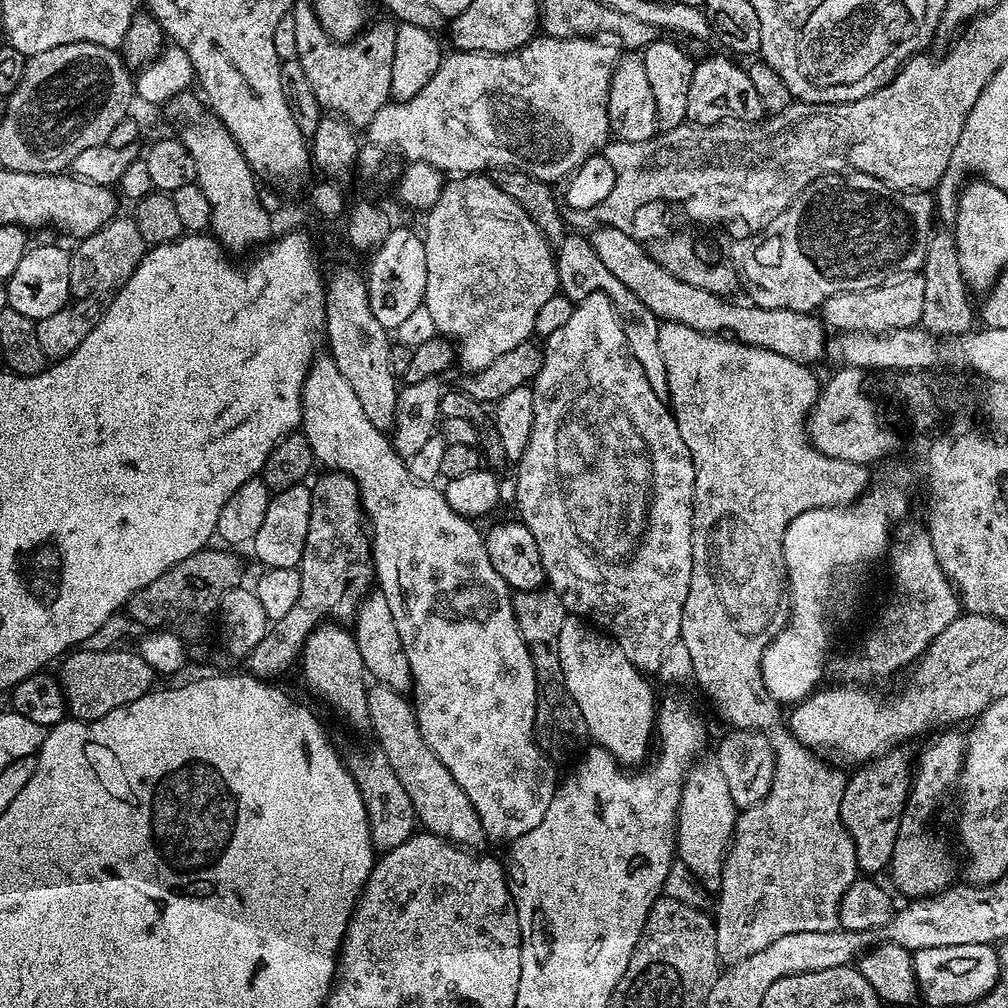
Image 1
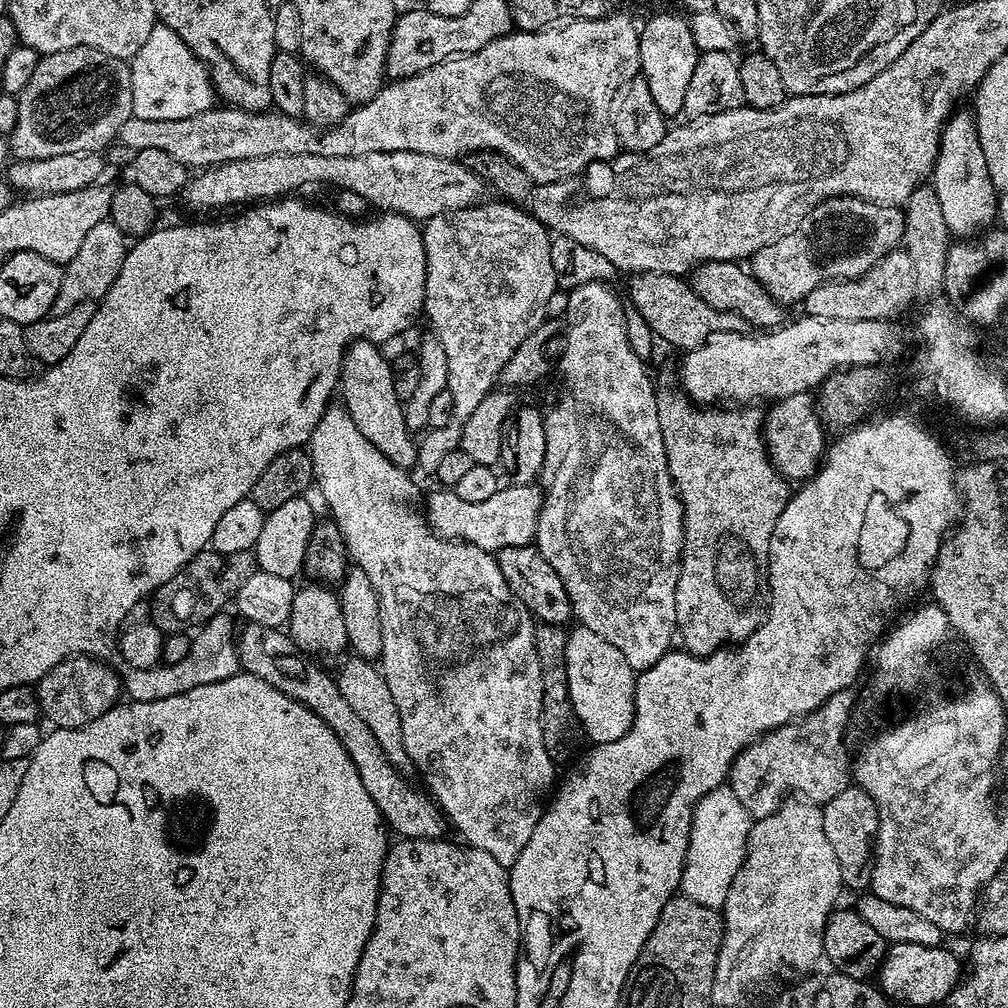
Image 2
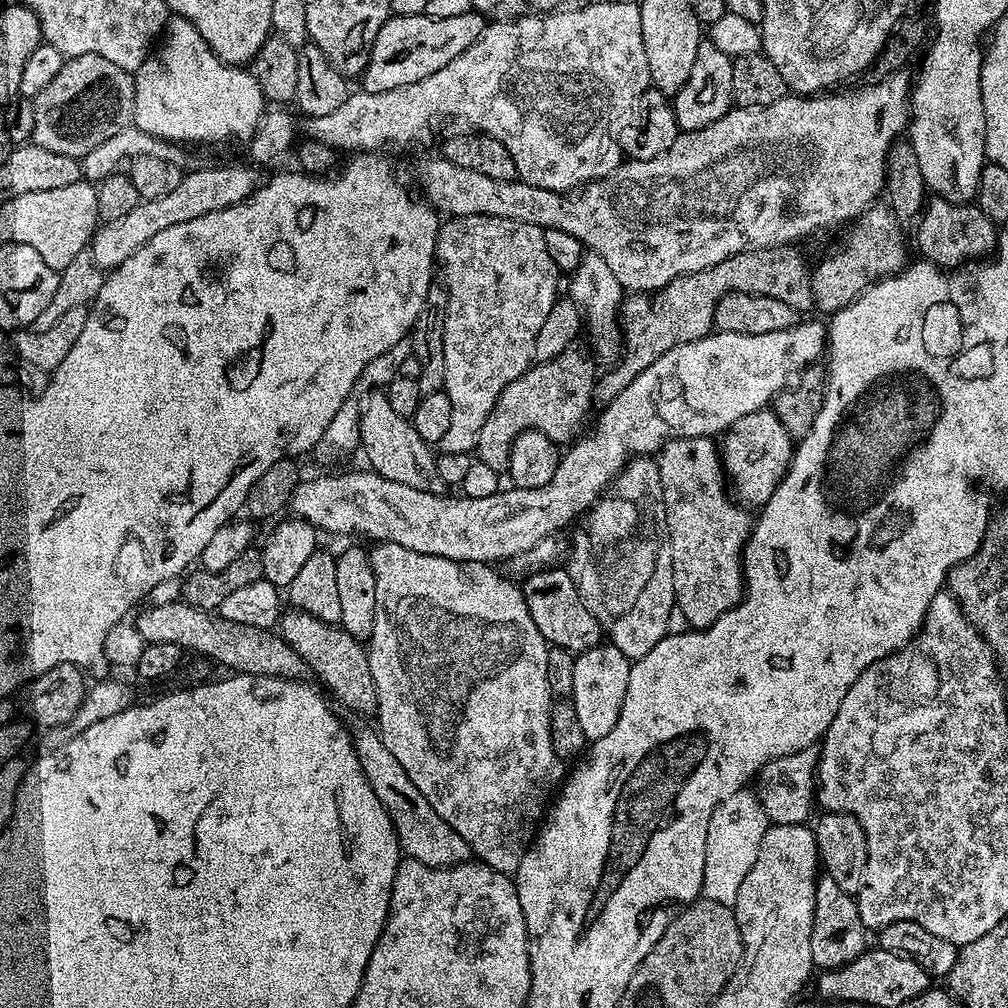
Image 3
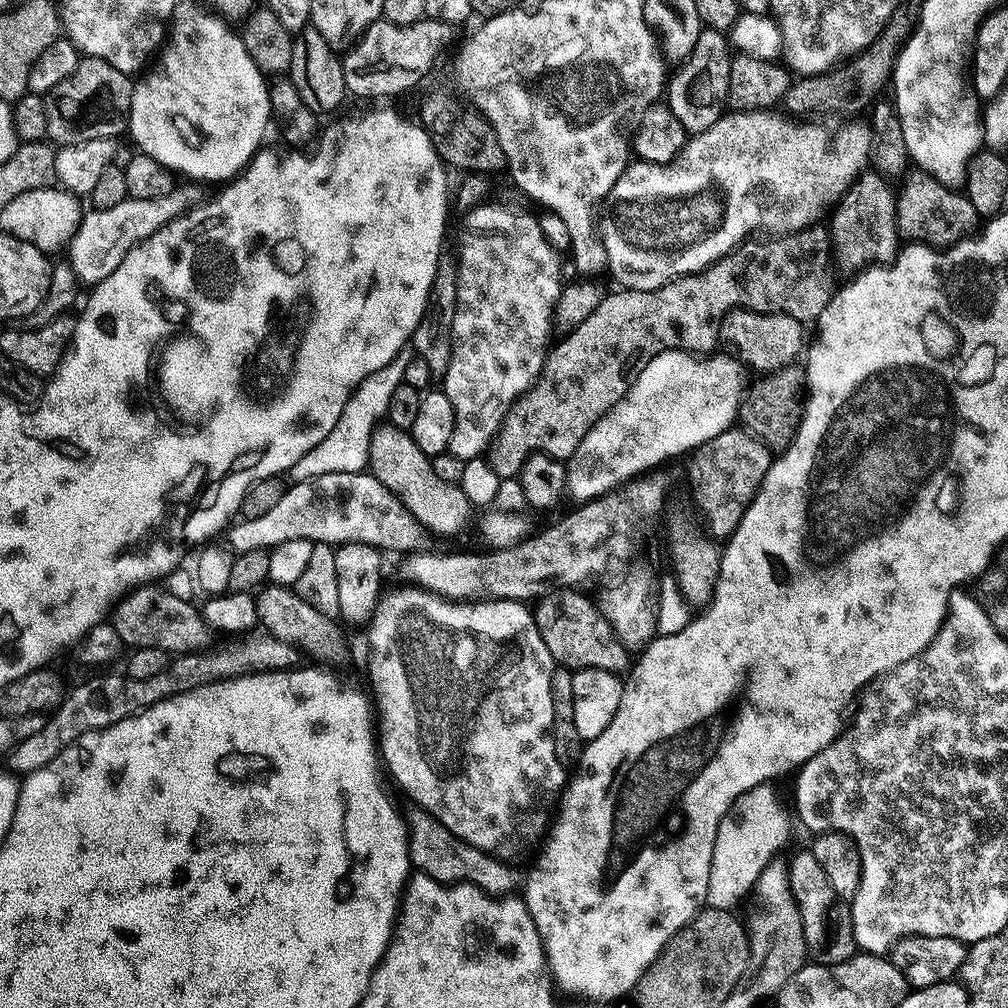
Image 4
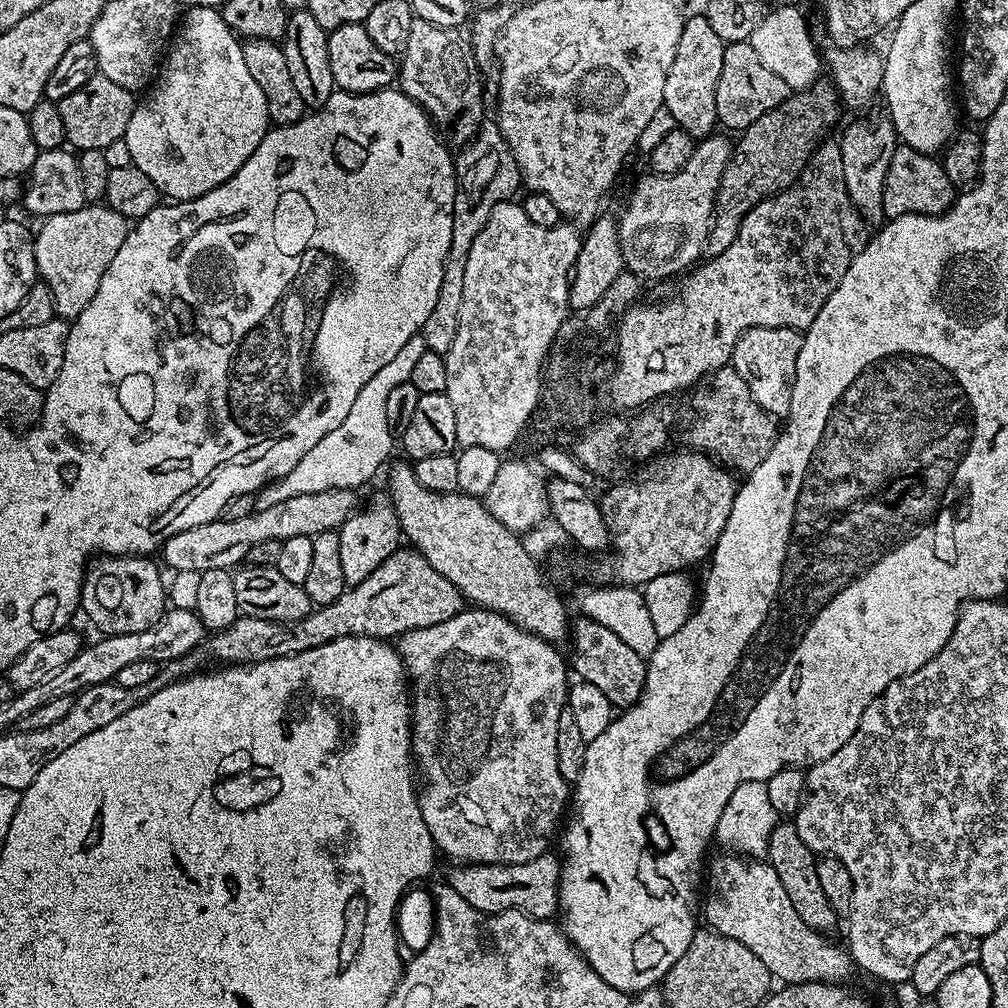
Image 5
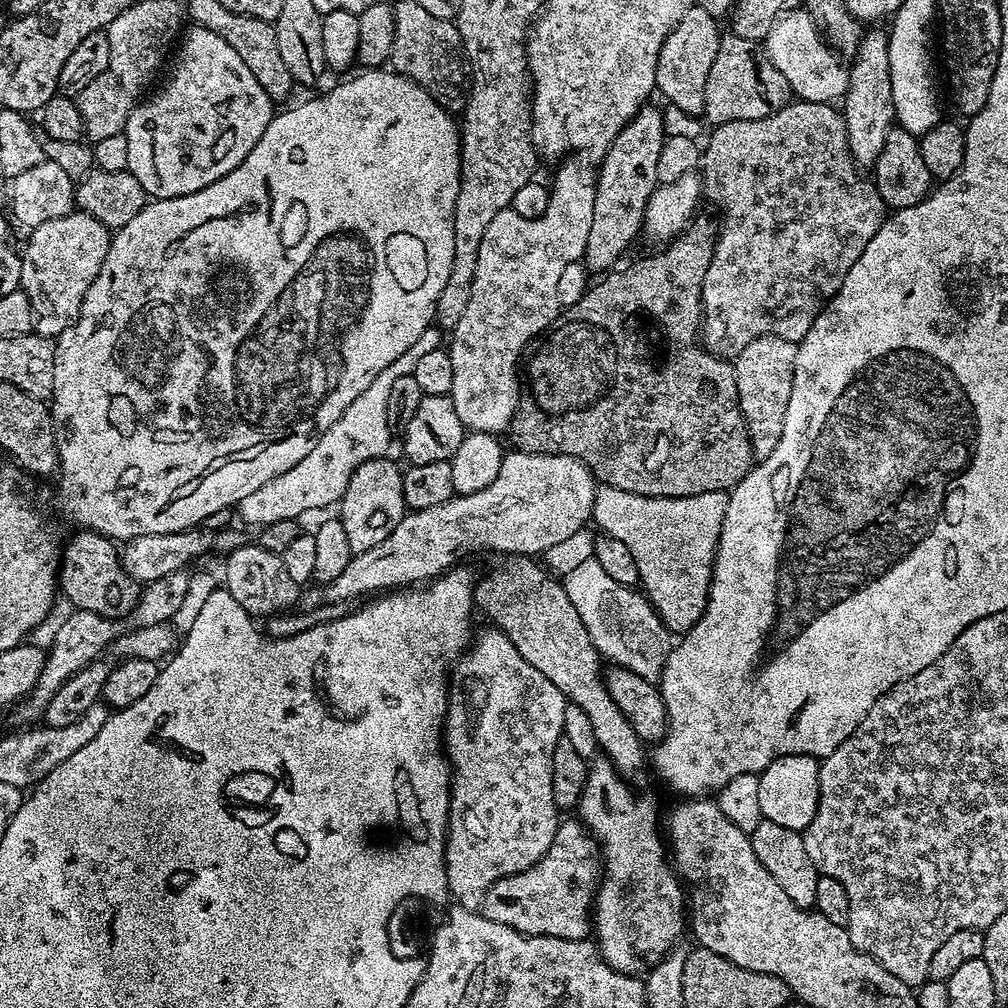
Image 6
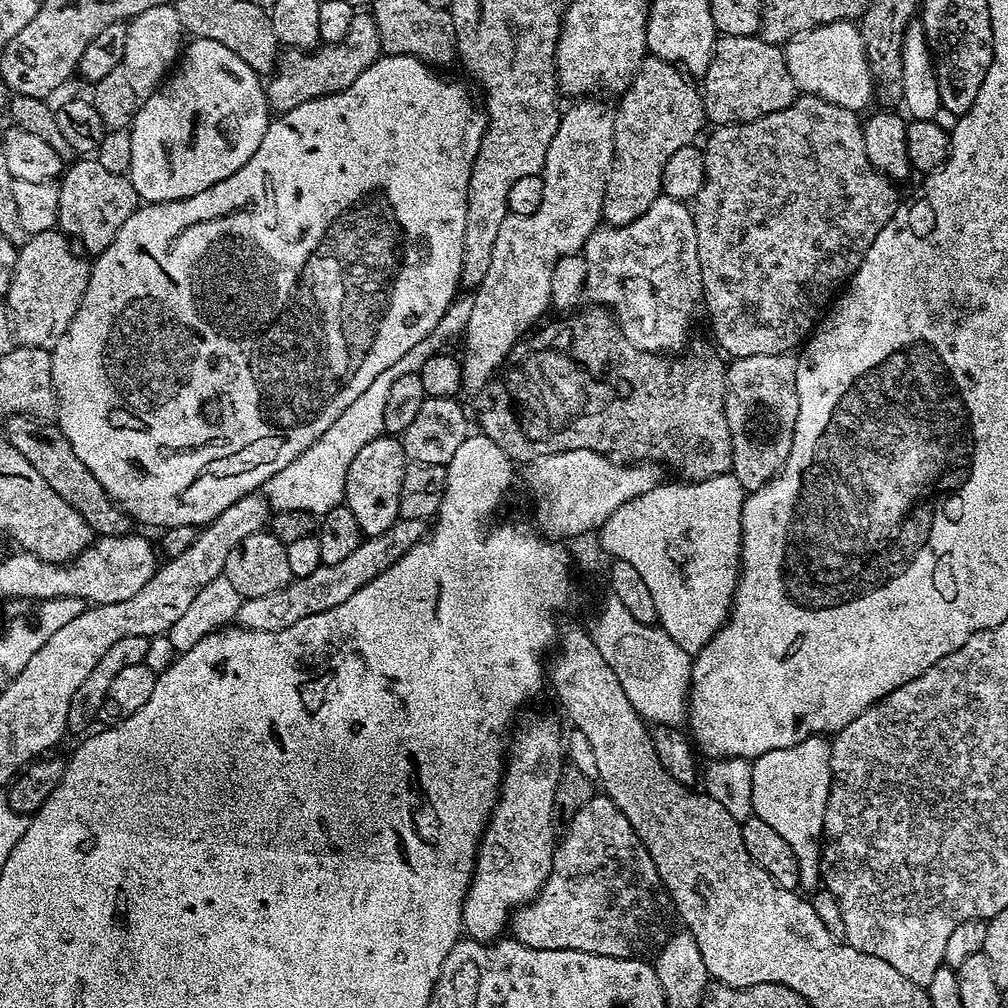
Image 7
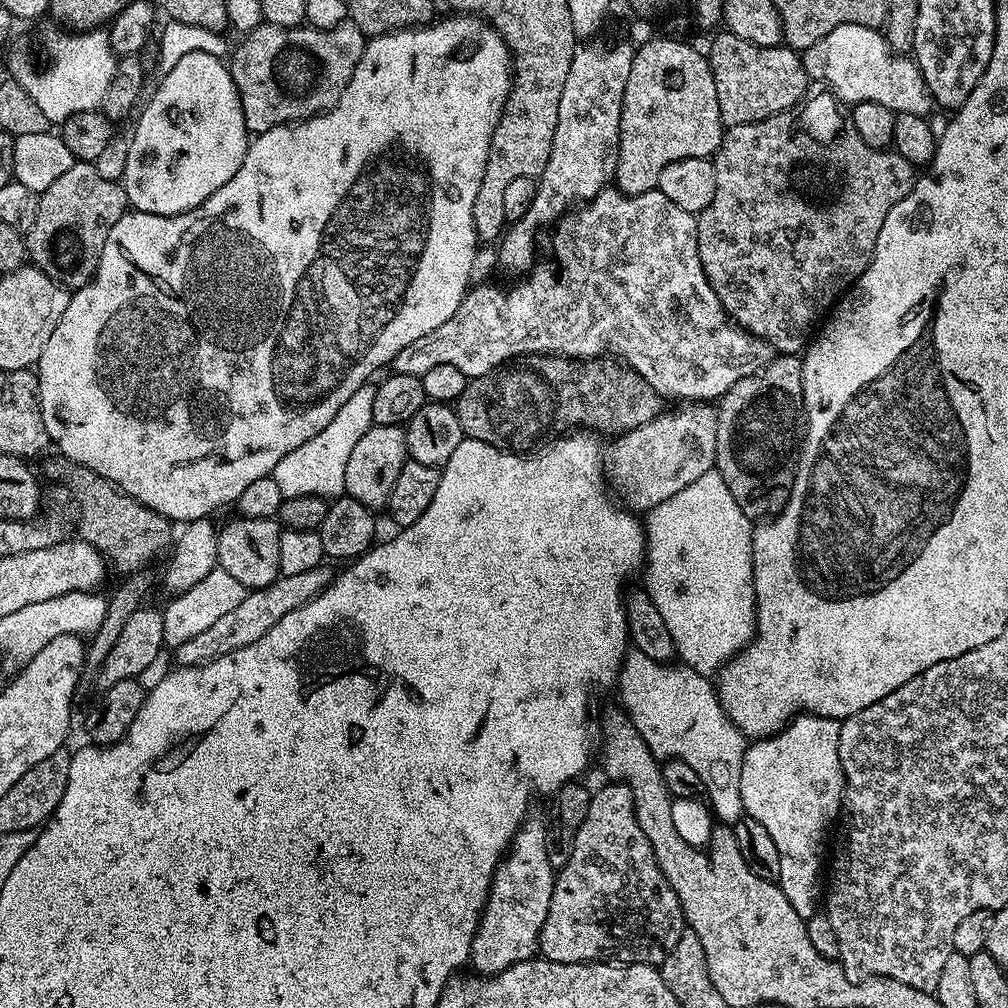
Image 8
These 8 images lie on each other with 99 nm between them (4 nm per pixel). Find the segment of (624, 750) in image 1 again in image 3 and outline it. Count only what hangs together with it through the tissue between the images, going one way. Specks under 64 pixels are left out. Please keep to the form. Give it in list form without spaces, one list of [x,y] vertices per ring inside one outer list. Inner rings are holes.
[[[601,642],[595,648],[579,653],[574,659],[574,710],[578,710],[578,722],[582,725],[582,734],[589,742],[602,738],[614,730],[614,722],[622,714],[622,702],[626,698],[626,686],[630,682],[632,664],[610,643]]]

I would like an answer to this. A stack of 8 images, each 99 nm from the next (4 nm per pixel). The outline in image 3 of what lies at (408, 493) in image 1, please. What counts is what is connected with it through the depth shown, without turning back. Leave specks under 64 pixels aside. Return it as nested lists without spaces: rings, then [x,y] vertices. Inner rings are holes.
[[[383,542],[377,543],[373,548],[376,549],[371,549],[368,552],[368,557],[374,570],[374,630],[366,641],[366,651],[368,661],[370,662],[370,678],[374,678],[374,690],[376,691],[374,719],[377,720],[375,723],[378,725],[382,742],[386,742],[386,750],[390,750],[390,754],[394,754],[394,758],[398,758],[398,763],[401,764],[402,770],[406,770],[410,782],[414,782],[414,786],[418,786],[422,798],[426,798],[426,802],[430,802],[430,806],[434,806],[434,810],[438,810],[438,814],[442,814],[442,818],[446,818],[446,822],[450,822],[450,826],[454,826],[454,830],[458,830],[458,834],[462,834],[464,841],[467,842],[472,848],[473,853],[483,863],[489,864],[490,867],[499,872],[515,874],[522,862],[522,858],[528,853],[528,849],[532,847],[537,831],[541,827],[546,813],[549,811],[550,801],[553,799],[554,793],[561,787],[562,781],[566,776],[565,765],[558,758],[558,754],[554,754],[554,746],[550,742],[550,686],[546,682],[546,666],[548,665],[548,649],[550,645],[548,641],[542,638],[542,634],[538,634],[538,626],[534,626],[534,618],[530,618],[530,610],[524,601],[523,591],[517,585],[515,588],[512,585],[515,583],[507,575],[501,574],[499,576],[492,564],[470,562],[469,560],[451,560],[450,558],[431,556],[430,554],[418,554],[414,550],[406,550],[406,546]]]

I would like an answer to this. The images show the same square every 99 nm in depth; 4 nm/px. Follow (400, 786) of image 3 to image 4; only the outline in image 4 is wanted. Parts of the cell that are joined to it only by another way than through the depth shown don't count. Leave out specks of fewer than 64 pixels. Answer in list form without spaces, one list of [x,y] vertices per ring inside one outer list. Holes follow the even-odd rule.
[[[415,806],[409,809],[409,812],[403,813],[403,818],[408,826],[408,858],[416,872],[424,872],[443,884],[470,883],[494,896],[507,896],[521,887],[522,872],[516,866],[496,856],[479,852],[477,848],[446,830],[426,809]]]

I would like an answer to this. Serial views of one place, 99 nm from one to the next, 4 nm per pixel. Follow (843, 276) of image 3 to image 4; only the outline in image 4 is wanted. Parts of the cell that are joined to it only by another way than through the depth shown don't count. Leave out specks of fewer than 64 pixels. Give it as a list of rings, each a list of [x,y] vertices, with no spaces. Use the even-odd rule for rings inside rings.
[[[865,171],[857,176],[856,181],[848,187],[847,192],[839,201],[830,234],[834,243],[834,264],[839,271],[841,268],[842,271],[849,272],[848,274],[855,274],[873,264],[883,264],[895,258],[902,244],[902,239],[900,240],[902,232],[896,226],[897,193],[887,183],[891,184],[879,171]]]

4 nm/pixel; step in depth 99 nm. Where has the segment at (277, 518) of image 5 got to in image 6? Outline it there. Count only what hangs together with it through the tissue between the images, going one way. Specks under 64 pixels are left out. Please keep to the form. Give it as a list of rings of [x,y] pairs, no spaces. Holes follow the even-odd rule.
[[[198,526],[188,529],[187,532],[135,536],[123,545],[122,563],[124,569],[141,585],[149,584],[158,578],[166,578],[166,574],[185,571],[191,560],[200,560],[207,552],[227,554],[240,547],[242,537],[235,530],[236,528],[231,526],[217,532],[209,532]]]

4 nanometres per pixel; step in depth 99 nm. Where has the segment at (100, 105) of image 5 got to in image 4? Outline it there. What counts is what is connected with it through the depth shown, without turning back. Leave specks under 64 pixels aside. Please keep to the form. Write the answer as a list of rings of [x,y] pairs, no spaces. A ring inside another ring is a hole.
[[[84,56],[74,74],[47,93],[44,102],[47,139],[53,145],[63,146],[90,142],[90,138],[119,137],[119,132],[123,133],[128,126],[133,83],[129,73],[114,70],[114,66],[102,58]]]

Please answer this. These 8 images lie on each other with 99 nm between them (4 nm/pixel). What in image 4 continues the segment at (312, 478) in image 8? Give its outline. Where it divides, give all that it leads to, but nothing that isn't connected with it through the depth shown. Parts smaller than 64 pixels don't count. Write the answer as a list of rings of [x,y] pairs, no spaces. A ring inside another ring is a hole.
[[[411,347],[398,350],[398,354],[394,354],[394,358],[386,362],[386,366],[382,366],[382,370],[374,370],[374,374],[367,376],[356,387],[350,402],[346,402],[346,410],[342,410],[342,418],[338,418],[334,425],[334,430],[330,430],[330,434],[318,446],[307,451],[291,468],[288,476],[293,483],[317,477],[318,474],[354,473],[367,467],[370,438],[381,421],[387,417],[390,397],[404,383],[403,374],[413,355]]]

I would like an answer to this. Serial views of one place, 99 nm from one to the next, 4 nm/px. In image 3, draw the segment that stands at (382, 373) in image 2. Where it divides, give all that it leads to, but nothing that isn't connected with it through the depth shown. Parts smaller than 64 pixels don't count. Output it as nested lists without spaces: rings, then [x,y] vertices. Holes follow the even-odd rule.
[[[372,390],[367,395],[360,405],[359,443],[368,459],[367,467],[382,478],[390,478],[390,482],[402,482],[402,486],[423,492],[443,493],[446,486],[442,478],[438,478],[437,453],[418,435],[418,430],[414,430],[411,420],[402,418],[402,414],[392,409],[383,391]]]

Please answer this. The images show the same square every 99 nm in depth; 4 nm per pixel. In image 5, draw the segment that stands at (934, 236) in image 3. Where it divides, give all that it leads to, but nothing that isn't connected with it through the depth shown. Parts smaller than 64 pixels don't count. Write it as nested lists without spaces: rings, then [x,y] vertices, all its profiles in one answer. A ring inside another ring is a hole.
[[[905,143],[896,147],[890,158],[890,170],[886,170],[886,182],[882,190],[885,217],[904,216],[908,212],[939,216],[952,207],[957,195],[957,189],[950,182],[943,163],[935,155],[919,152]]]

